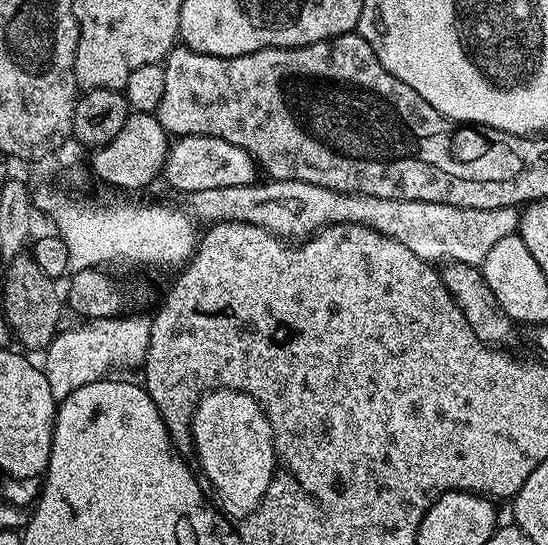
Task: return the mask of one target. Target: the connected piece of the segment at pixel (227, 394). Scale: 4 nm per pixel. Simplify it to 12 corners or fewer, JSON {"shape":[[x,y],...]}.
{"shape":[[234,388],[193,409],[192,451],[226,515],[261,505],[278,467],[261,403]]}

